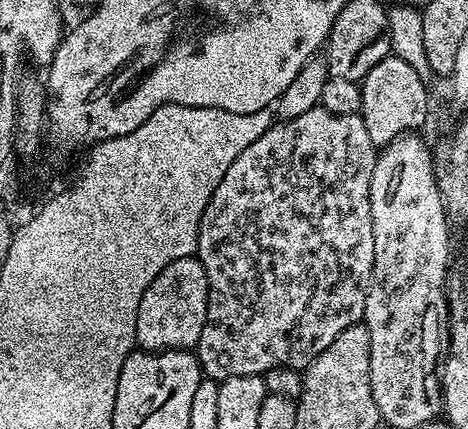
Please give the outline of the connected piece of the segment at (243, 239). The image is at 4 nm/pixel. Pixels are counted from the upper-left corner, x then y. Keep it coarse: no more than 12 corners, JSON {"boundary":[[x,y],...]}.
{"boundary":[[273,123],[195,251],[219,382],[303,370],[363,321],[376,144]]}

